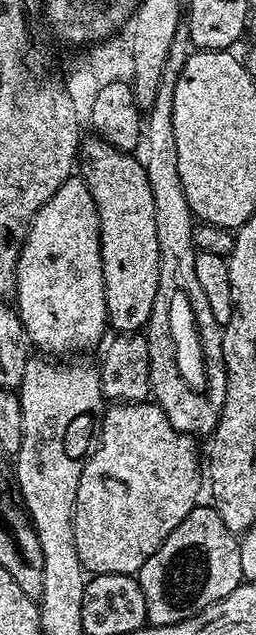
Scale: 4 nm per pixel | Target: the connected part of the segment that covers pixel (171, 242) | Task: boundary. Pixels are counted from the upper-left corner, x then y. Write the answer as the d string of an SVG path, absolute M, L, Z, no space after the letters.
M180 26L173 36L168 57L161 72L160 88L157 89L156 100L149 107L144 133L133 150L133 156L140 165L145 166L148 184L152 191L153 204L156 207L156 236L160 246L160 276L158 283L162 288L179 288L179 292L195 287L200 291L200 280L196 275L197 247L194 245L194 217L184 196L183 181L180 180L179 161L176 153L175 128L172 125L173 97L176 81L194 47L190 42L189 29Z

